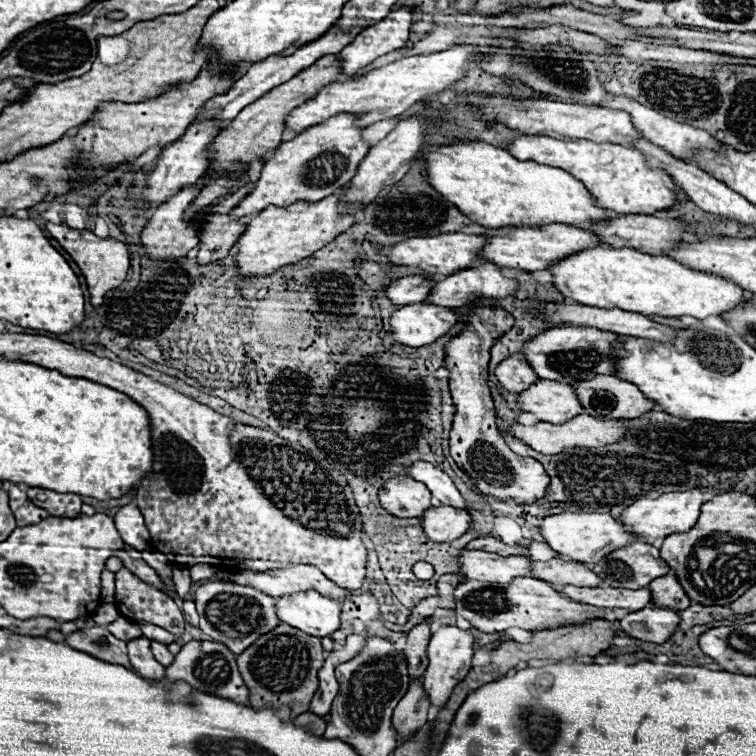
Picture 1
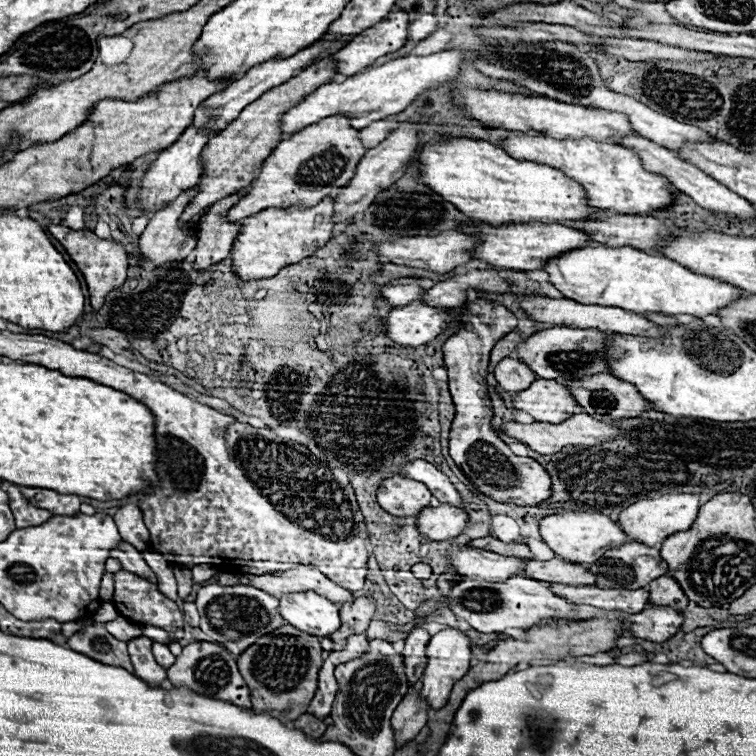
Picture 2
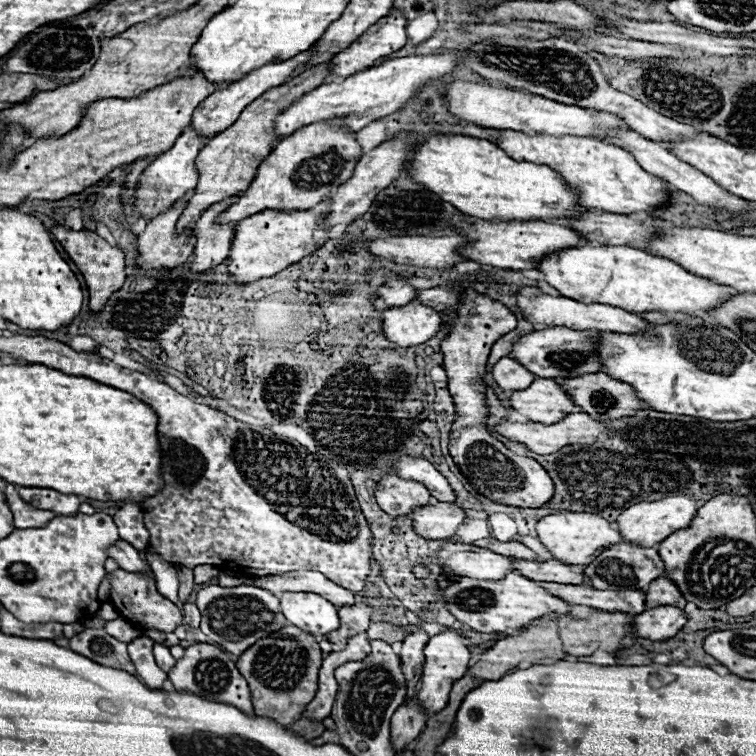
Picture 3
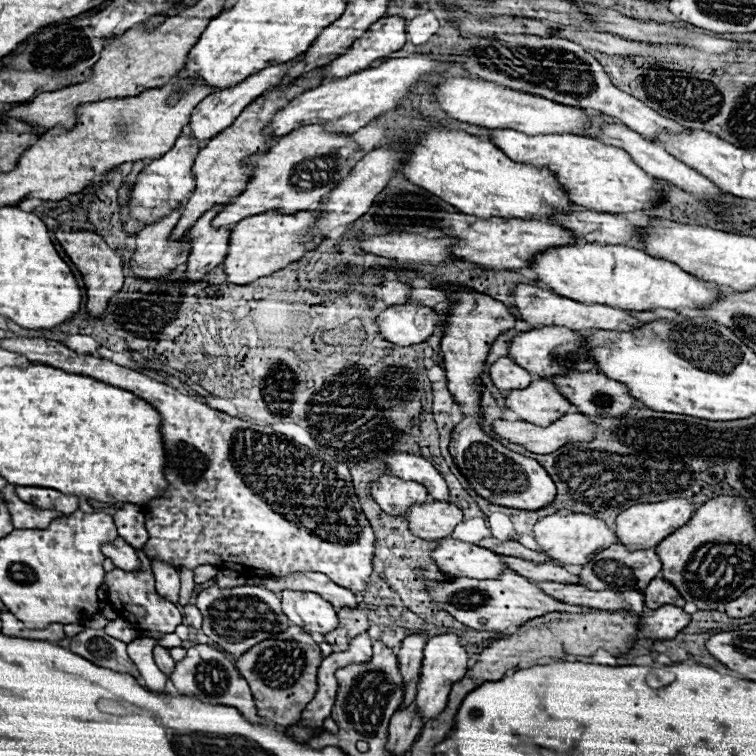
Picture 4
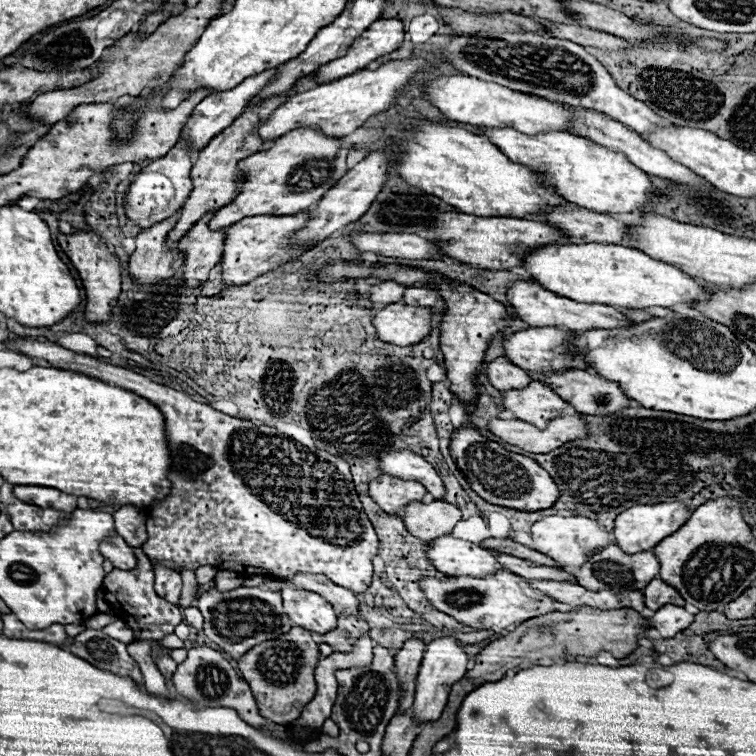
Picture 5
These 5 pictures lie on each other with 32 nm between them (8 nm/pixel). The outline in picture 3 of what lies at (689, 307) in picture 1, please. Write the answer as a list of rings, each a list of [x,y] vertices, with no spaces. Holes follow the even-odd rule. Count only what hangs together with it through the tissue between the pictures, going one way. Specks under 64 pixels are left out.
[[[586,244],[568,248],[566,252],[554,252],[554,256],[546,256],[538,270],[546,274],[546,282],[562,296],[582,300],[584,304],[610,304],[636,314],[664,310],[702,316],[710,312],[710,308],[718,308],[722,300],[730,300],[730,296],[738,294],[730,286],[686,272],[668,258],[652,256],[630,246]]]

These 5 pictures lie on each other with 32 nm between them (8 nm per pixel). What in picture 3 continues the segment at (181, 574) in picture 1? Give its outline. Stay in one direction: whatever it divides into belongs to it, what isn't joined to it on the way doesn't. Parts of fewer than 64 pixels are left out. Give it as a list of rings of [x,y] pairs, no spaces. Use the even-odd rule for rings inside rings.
[[[178,568],[176,576],[178,576],[179,580],[179,600],[184,604],[188,600],[188,596],[190,596],[192,588],[194,588],[194,576],[192,576],[192,570],[190,568]]]

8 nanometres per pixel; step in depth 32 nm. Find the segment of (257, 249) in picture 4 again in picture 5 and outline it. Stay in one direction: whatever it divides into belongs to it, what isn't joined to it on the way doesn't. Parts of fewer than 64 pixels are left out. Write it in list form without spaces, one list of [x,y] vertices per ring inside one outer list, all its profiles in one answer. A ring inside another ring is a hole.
[[[298,212],[290,216],[274,216],[274,214],[262,214],[262,216],[250,216],[244,218],[228,228],[226,234],[226,248],[222,256],[222,274],[224,274],[224,284],[230,286],[242,286],[252,282],[258,276],[264,276],[280,266],[284,266],[290,260],[296,260],[302,256],[304,250],[296,248],[292,244],[294,232],[298,228],[304,228],[306,222],[310,220],[308,212]]]

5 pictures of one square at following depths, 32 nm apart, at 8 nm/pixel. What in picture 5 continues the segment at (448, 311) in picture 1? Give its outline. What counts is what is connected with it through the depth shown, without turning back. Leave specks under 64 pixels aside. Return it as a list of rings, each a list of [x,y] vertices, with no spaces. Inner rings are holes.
[[[390,304],[374,316],[374,326],[380,340],[396,346],[412,346],[432,332],[432,316],[430,308]]]

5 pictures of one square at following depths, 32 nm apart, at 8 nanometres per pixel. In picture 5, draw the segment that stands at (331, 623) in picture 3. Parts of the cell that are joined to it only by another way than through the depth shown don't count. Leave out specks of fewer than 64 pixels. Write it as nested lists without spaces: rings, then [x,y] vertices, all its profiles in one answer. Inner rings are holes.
[[[282,588],[284,610],[296,626],[308,632],[330,632],[336,628],[336,612],[320,594],[300,588]]]

